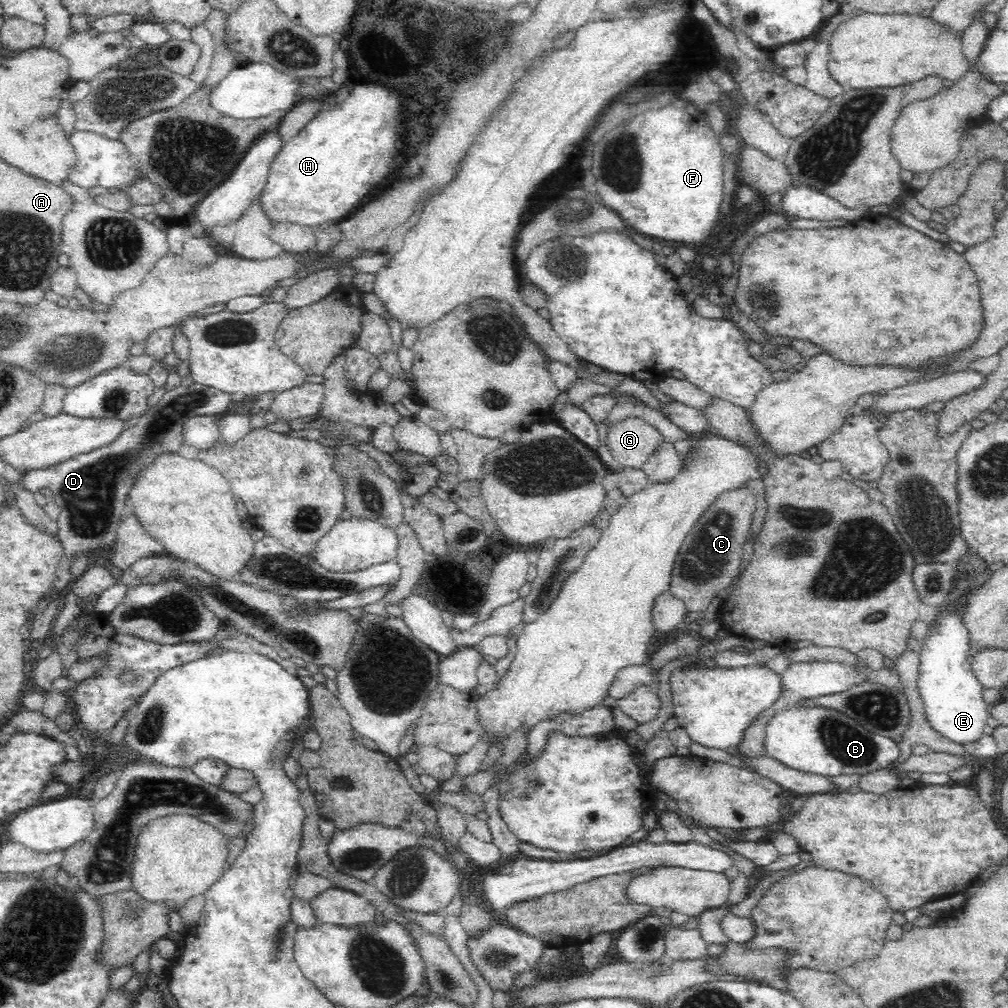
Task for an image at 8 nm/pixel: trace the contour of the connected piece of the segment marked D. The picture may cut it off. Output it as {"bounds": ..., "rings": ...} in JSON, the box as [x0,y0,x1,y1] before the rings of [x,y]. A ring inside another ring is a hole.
{"bounds":[19,382,236,642],"rings":[[[194,382],[191,386],[178,384],[165,392],[156,405],[148,408],[114,442],[60,461],[54,468],[30,470],[20,476],[19,484],[24,489],[35,493],[42,488],[48,488],[53,493],[54,502],[61,508],[56,522],[57,537],[64,545],[63,558],[52,582],[52,598],[44,612],[35,615],[29,641],[39,642],[50,633],[50,623],[57,618],[61,609],[60,592],[69,589],[74,578],[72,561],[81,554],[111,545],[115,541],[118,525],[127,512],[125,496],[138,472],[144,466],[148,466],[160,451],[179,450],[182,442],[182,424],[189,418],[227,412],[235,406],[236,398],[236,394],[202,383]]]}

